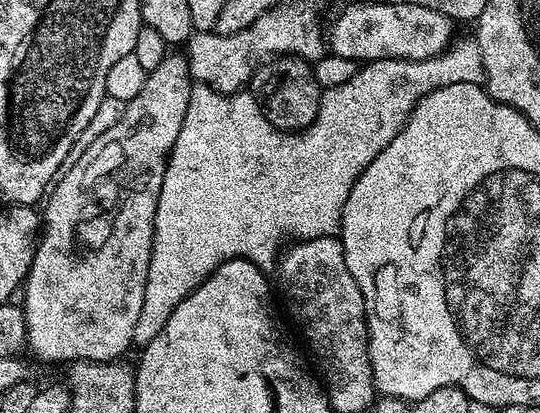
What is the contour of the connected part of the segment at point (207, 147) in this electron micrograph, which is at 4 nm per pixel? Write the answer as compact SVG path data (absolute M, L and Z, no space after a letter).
M456 39L453 46L445 49L441 55L425 58L424 60L369 60L355 71L347 82L342 83L341 86L333 86L326 89L320 98L319 112L315 116L311 127L294 134L284 134L280 129L274 128L266 120L266 116L259 108L259 103L254 95L248 94L246 91L224 94L214 92L212 88L208 88L205 84L195 84L191 90L189 110L185 114L185 122L181 126L181 134L177 134L177 142L171 151L170 160L167 161L167 173L159 191L159 201L155 211L155 242L151 245L149 274L145 282L145 302L141 302L141 314L137 317L137 330L135 331L133 341L134 347L141 350L146 344L153 342L153 338L157 338L157 334L161 334L161 326L165 326L169 314L173 314L176 306L206 276L211 275L224 260L242 258L251 260L254 264L260 266L268 266L267 264L274 265L277 260L275 247L278 246L279 239L283 235L295 236L291 238L298 238L299 240L310 240L312 236L335 236L341 228L343 208L347 204L347 195L351 192L351 188L355 185L359 176L373 162L373 158L377 158L377 154L381 154L381 150L385 146L389 146L389 142L393 142L393 138L397 138L397 134L407 125L407 119L411 117L411 112L421 102L421 98L425 98L425 94L429 94L434 88L453 86L457 82L473 82L478 85L484 83L483 63L481 62L479 45L475 43L474 39Z

